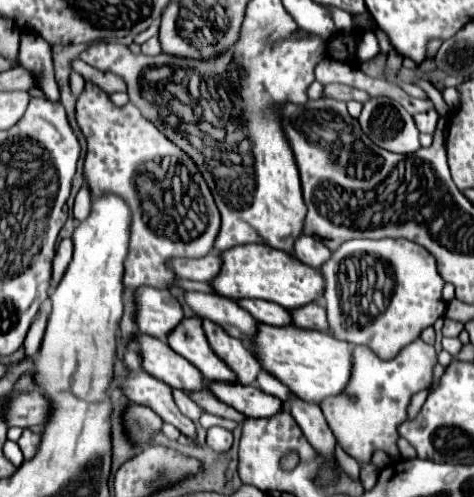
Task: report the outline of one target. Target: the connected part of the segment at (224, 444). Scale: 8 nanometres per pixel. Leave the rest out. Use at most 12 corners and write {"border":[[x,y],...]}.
{"border":[[221,426],[207,430],[207,446],[227,452],[233,434]]}

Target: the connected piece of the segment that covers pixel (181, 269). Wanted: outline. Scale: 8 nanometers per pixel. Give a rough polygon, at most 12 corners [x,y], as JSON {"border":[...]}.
{"border":[[217,252],[173,260],[179,278],[211,282],[223,260]]}

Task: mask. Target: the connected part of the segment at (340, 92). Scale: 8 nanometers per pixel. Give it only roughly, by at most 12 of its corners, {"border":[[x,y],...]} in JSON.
{"border":[[341,84],[325,86],[325,96],[365,102],[369,94]]}

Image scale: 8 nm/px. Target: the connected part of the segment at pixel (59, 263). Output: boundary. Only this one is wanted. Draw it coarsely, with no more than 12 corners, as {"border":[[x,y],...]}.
{"border":[[71,238],[63,239],[52,262],[57,285],[73,255]]}

